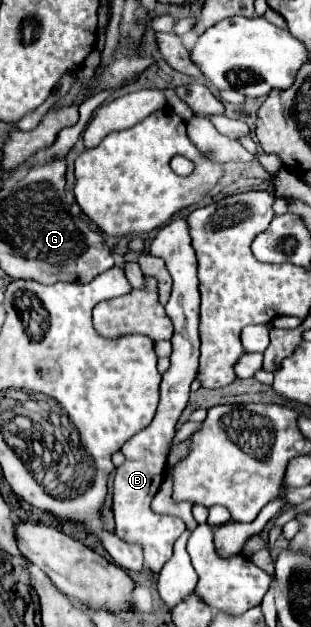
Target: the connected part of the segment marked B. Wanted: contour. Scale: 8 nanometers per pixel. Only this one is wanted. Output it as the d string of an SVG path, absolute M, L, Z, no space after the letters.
M176 216L168 226L164 226L154 242L150 244L150 254L160 256L166 262L166 268L174 280L170 300L166 304L166 314L170 316L174 324L174 336L172 336L172 356L170 356L170 370L162 376L160 384L160 404L158 412L148 428L132 436L124 446L122 452L126 456L126 462L116 468L114 476L114 516L116 516L116 536L130 544L140 544L144 550L144 566L148 566L152 572L160 572L162 566L172 558L174 542L180 538L180 534L186 530L186 524L182 518L156 514L150 508L152 498L158 492L158 486L164 480L164 466L170 452L170 444L176 436L176 422L182 414L182 410L188 404L190 396L190 384L196 376L198 358L200 358L200 336L198 336L198 322L200 322L200 292L198 292L198 266L194 248L190 244L188 224L184 216Z

